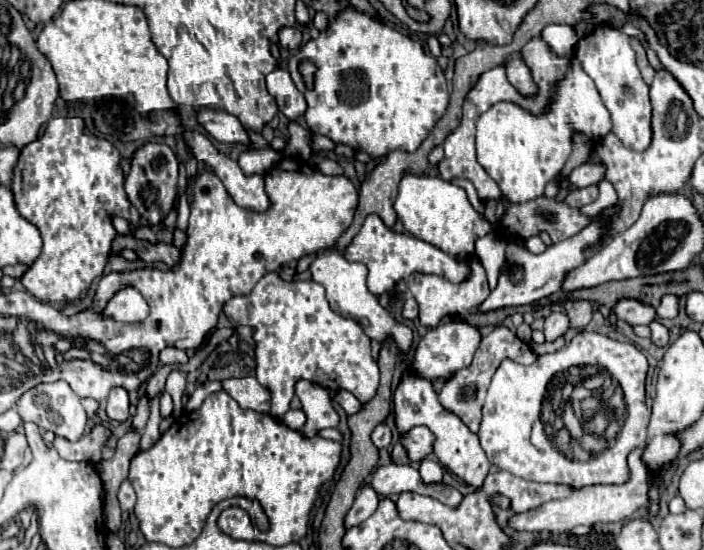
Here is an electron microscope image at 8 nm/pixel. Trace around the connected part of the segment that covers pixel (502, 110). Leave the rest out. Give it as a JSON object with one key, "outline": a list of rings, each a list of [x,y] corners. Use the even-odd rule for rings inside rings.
{"outline":[[[577,59],[569,61],[565,77],[553,85],[551,93],[553,99],[543,115],[533,115],[517,103],[501,101],[491,105],[489,111],[477,119],[477,161],[501,189],[499,199],[485,203],[485,215],[491,223],[497,223],[505,215],[507,205],[525,203],[543,195],[545,185],[569,159],[571,137],[575,133],[599,141],[611,131],[611,115],[603,105],[593,79],[583,71]]]}

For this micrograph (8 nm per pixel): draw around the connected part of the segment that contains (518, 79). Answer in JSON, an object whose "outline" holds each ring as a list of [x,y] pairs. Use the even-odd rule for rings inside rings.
{"outline":[[[513,53],[509,57],[509,61],[507,61],[507,77],[525,95],[533,95],[537,91],[537,87],[533,85],[531,73],[529,73],[527,65],[521,61],[521,55],[519,53]]]}

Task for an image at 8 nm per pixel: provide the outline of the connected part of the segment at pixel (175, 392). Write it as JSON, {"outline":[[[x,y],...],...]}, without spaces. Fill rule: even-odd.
{"outline":[[[173,371],[173,373],[167,377],[165,391],[173,397],[173,403],[175,403],[173,417],[179,417],[179,415],[181,415],[181,411],[183,411],[181,397],[183,397],[183,391],[185,391],[185,373],[183,373],[183,371]]]}

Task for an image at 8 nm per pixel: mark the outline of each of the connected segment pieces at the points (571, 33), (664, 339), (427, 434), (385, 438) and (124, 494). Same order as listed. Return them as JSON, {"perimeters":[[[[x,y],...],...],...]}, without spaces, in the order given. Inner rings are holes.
{"perimeters":[[[[547,25],[541,33],[541,37],[547,41],[547,45],[565,57],[573,57],[575,43],[579,41],[575,27],[571,25]]],[[[653,321],[649,327],[651,327],[651,333],[653,333],[651,341],[653,341],[657,347],[665,347],[665,345],[669,343],[669,331],[667,331],[667,327],[661,325],[659,321]]],[[[417,427],[417,429],[411,429],[405,437],[401,437],[401,443],[407,449],[411,461],[421,461],[433,453],[435,435],[425,427]]],[[[379,423],[379,425],[375,427],[371,439],[373,439],[373,443],[375,443],[377,449],[389,447],[389,443],[391,443],[391,429],[389,429],[385,423]]],[[[125,481],[119,489],[119,503],[121,503],[123,511],[131,511],[135,505],[135,489],[129,481]]]]}

